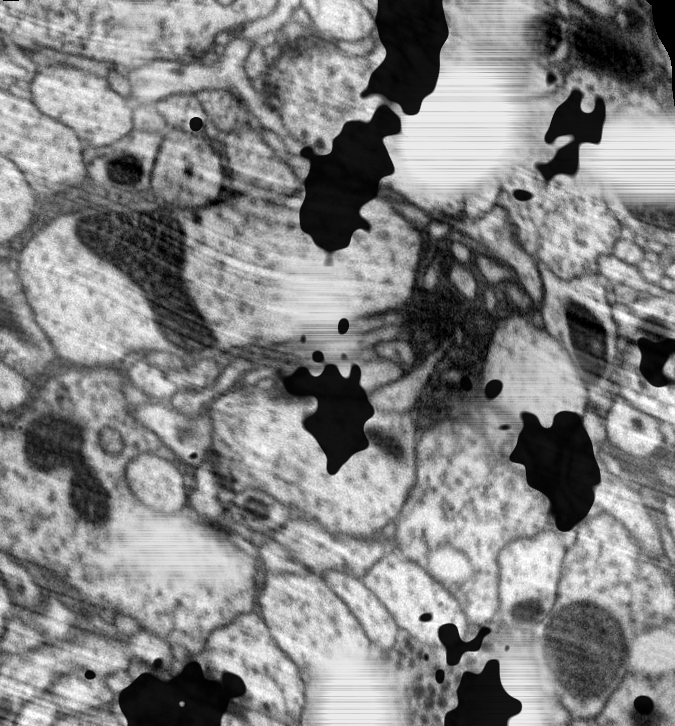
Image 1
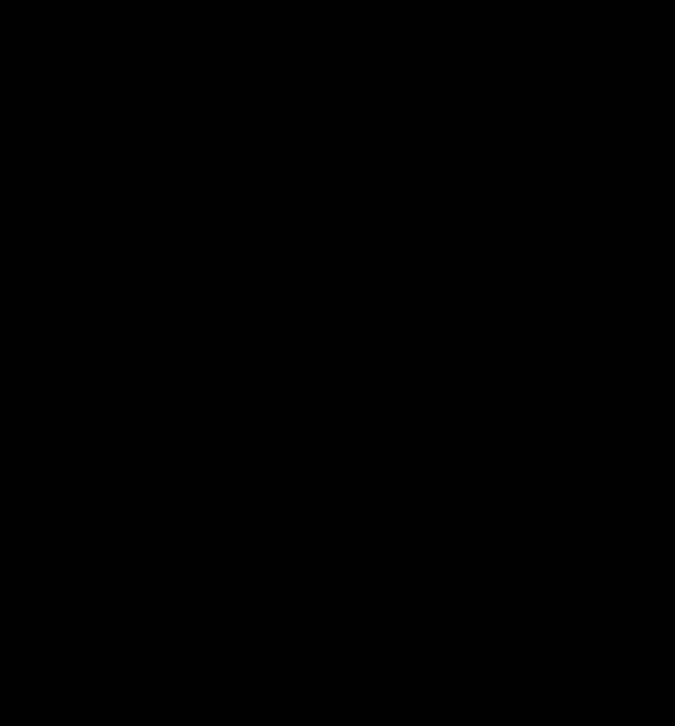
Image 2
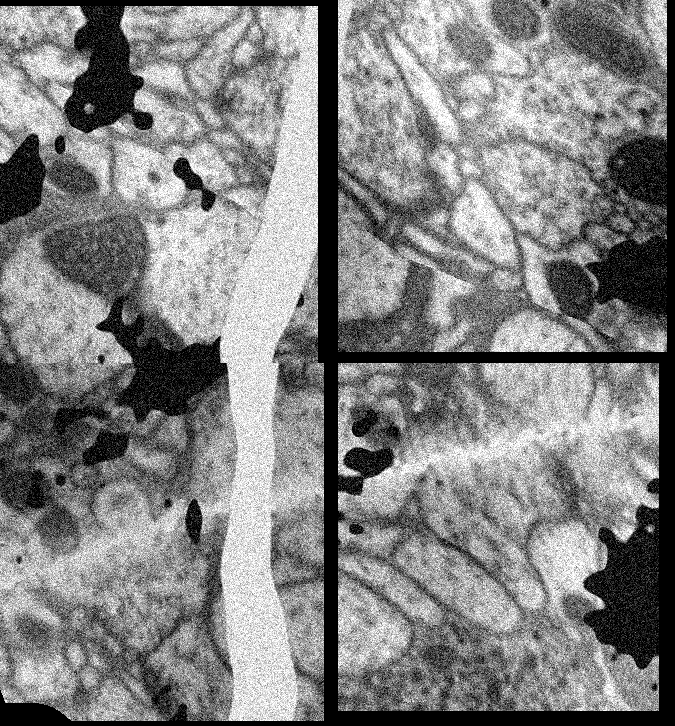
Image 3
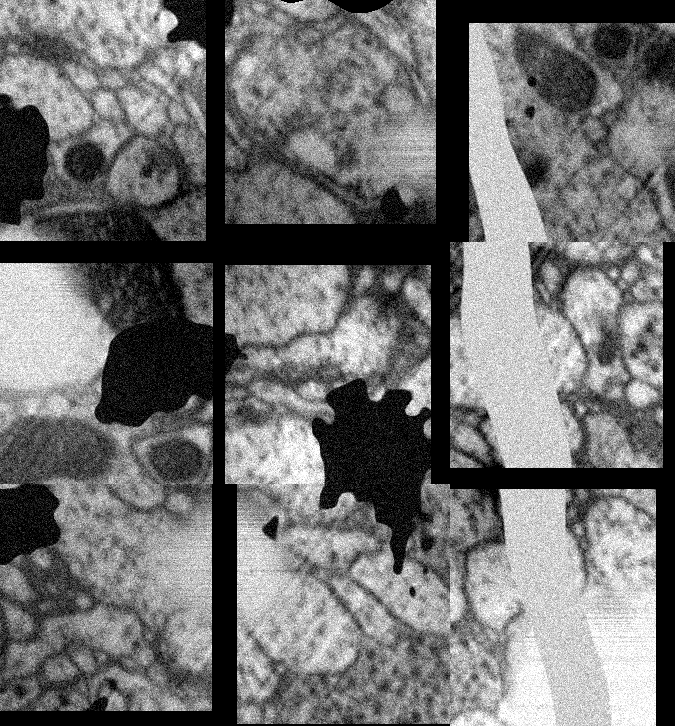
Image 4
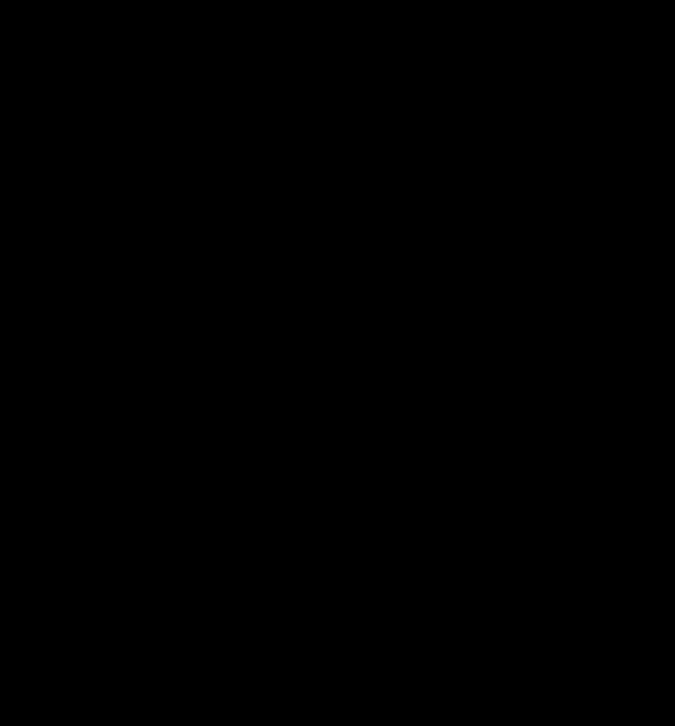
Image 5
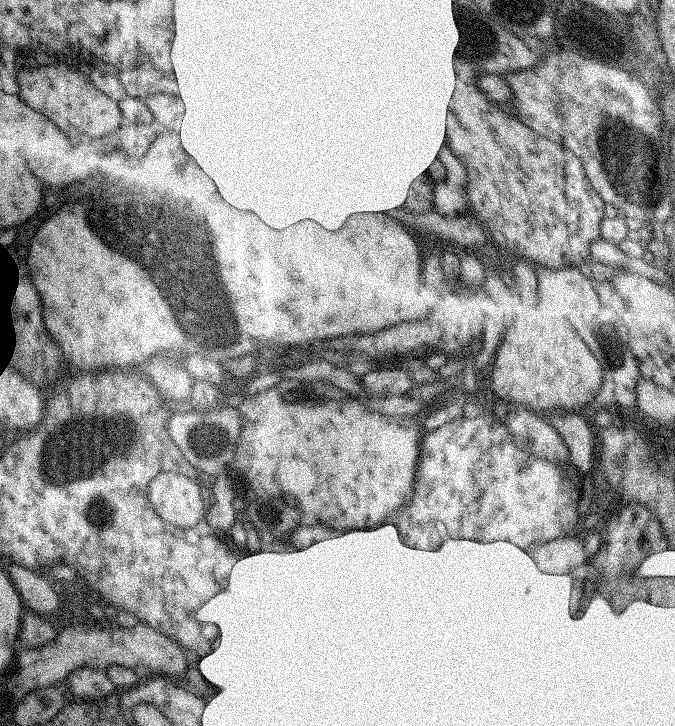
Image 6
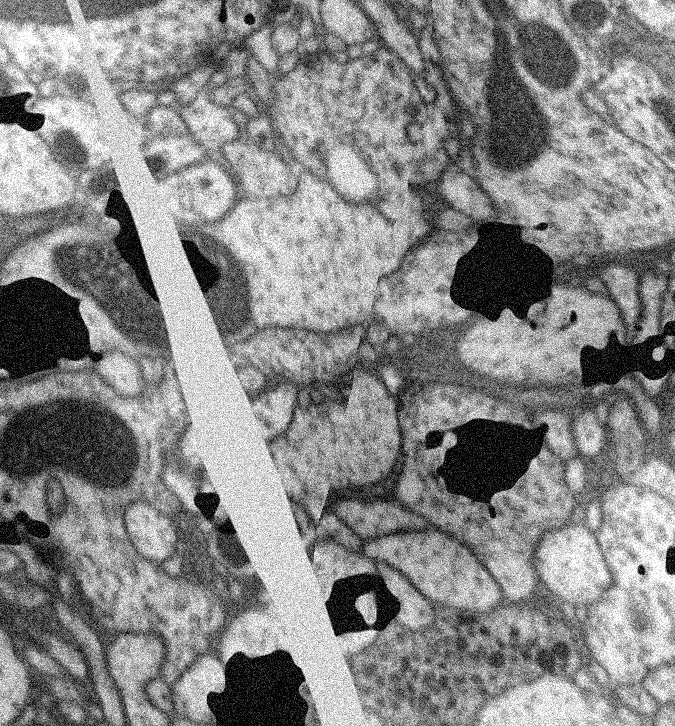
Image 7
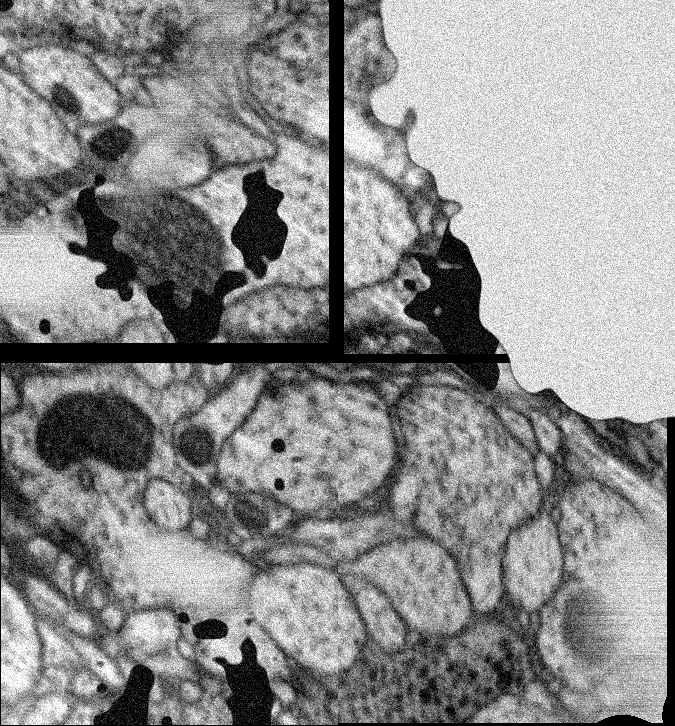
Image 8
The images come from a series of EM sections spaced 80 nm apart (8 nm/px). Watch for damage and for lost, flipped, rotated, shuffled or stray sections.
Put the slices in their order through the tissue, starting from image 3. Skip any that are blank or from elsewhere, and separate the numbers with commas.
3, 1, 6, 4, 8, 7

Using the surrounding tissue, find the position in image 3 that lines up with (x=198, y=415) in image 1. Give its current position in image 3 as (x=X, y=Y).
(x=185, y=425)

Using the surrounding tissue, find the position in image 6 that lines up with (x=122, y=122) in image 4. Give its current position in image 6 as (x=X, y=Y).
(x=153, y=122)

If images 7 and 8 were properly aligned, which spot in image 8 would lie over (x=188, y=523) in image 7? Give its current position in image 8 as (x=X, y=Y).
(x=204, y=496)

